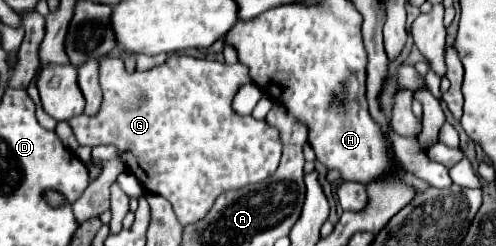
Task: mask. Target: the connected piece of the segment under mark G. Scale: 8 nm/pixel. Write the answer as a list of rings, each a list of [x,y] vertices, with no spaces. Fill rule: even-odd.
[[[107,55],[99,59],[99,75],[103,89],[99,115],[79,115],[69,121],[79,145],[117,145],[127,171],[139,179],[145,191],[165,197],[173,205],[181,225],[199,221],[223,191],[263,181],[275,173],[283,149],[279,129],[267,121],[257,121],[251,115],[239,115],[231,105],[239,87],[251,81],[245,65],[227,65],[215,59],[197,59],[189,55],[169,55],[159,67],[143,73],[127,73],[121,59]]]

